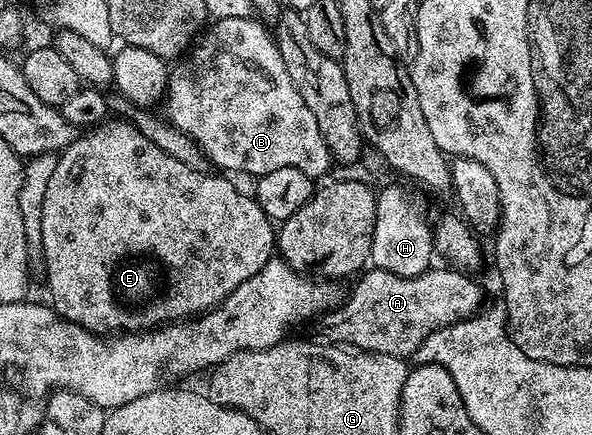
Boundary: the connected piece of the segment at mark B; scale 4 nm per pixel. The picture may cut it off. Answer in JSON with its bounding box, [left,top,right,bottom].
[168,17,332,179]

